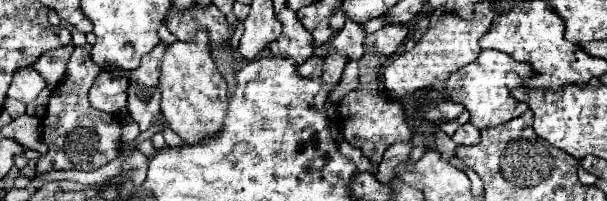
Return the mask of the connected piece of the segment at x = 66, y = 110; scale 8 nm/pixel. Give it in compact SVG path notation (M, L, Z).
M90 44L74 48L68 60L68 70L64 80L52 90L46 114L42 118L44 142L48 144L50 150L36 164L38 174L50 170L72 170L72 168L98 170L118 156L118 142L122 132L118 118L92 108L88 102L88 90L100 72L100 66L94 64L90 58L90 50L92 50Z

